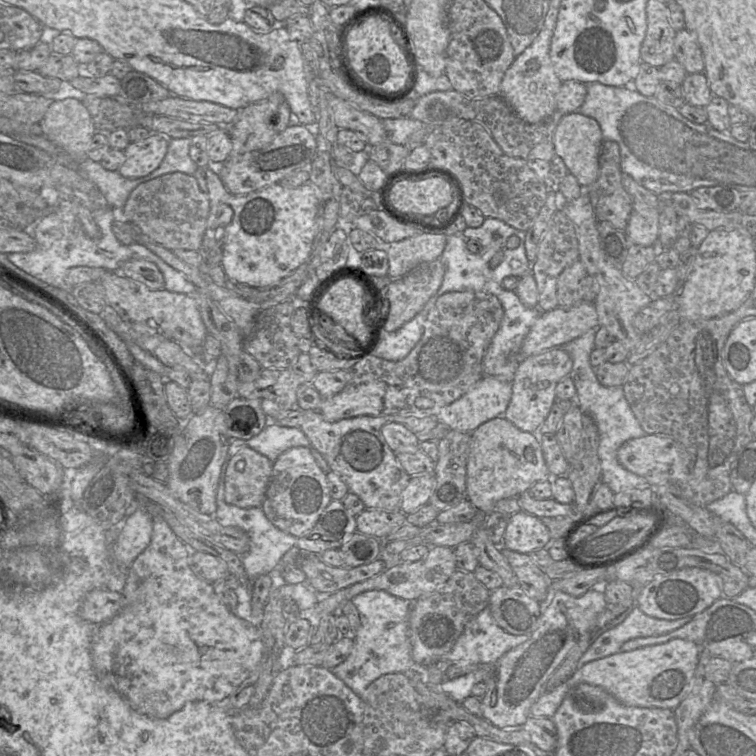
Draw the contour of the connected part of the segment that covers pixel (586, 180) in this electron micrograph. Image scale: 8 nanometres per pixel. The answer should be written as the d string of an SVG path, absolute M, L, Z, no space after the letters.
M579 112L564 115L555 128L553 134L555 153L564 161L569 172L576 177L583 188L589 188L598 177L599 156L603 141L598 122Z

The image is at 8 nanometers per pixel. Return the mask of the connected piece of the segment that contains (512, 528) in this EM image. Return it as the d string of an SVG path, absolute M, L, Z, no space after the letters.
M520 510L510 515L501 548L529 554L540 548L547 548L552 538L542 520Z

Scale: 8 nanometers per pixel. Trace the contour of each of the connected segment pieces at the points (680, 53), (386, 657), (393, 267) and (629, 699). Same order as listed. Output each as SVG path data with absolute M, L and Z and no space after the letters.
M687 28L676 31L674 59L684 67L688 74L704 73L703 51L696 36Z
M369 590L355 596L351 602L356 606L361 625L355 632L354 648L348 658L330 671L360 696L367 686L382 675L406 673L417 667L411 654L409 640L409 612L412 601L394 596L384 590Z
M424 231L424 233L398 242L384 244L383 248L378 248L378 250L384 250L387 253L389 263L387 276L390 279L398 279L405 276L422 263L440 259L444 251L446 241L447 236L445 234L429 234L429 232Z
M675 638L662 644L644 646L625 652L620 651L587 662L578 667L564 683L541 695L532 705L530 715L551 719L567 693L581 683L602 687L627 706L674 710L693 688L700 649L692 641Z

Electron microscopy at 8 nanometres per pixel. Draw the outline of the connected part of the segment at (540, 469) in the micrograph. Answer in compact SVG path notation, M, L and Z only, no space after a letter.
M504 416L484 422L471 433L466 470L467 499L478 512L488 514L498 500L517 497L534 483L551 478L537 433L522 431Z

